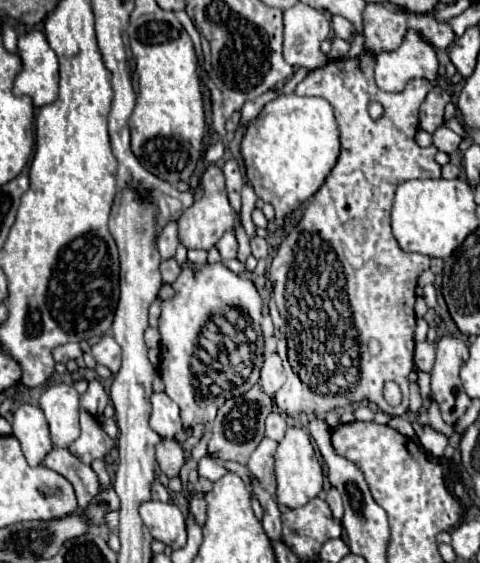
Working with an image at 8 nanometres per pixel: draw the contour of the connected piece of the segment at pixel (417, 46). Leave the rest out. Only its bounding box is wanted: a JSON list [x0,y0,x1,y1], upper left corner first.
[375,30,437,92]

